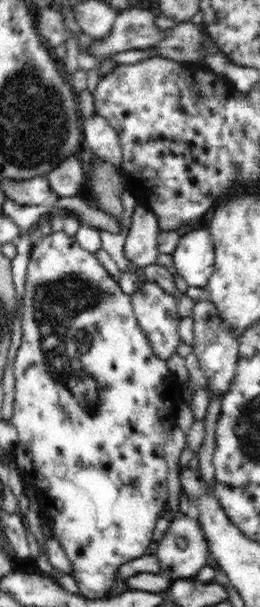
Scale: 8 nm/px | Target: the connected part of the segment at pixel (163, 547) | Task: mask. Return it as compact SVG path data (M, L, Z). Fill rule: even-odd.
M193 512L175 516L163 538L158 541L156 553L160 562L158 574L165 577L165 580L189 579L194 577L207 564L208 544L203 529L201 529L201 525L194 517Z

